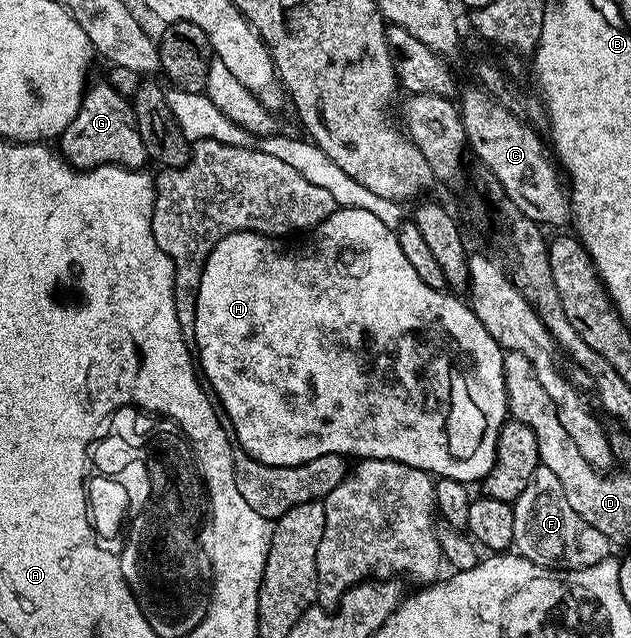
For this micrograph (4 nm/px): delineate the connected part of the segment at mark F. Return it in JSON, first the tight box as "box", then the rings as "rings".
{"box":[512,465,609,571],"rings":[[[541,465],[534,469],[530,485],[522,489],[522,497],[516,499],[512,508],[514,509],[514,551],[524,559],[534,561],[543,567],[573,571],[598,565],[598,561],[609,558],[608,538],[598,533],[594,525],[582,521],[578,513],[574,513],[570,501],[566,501],[562,481],[558,481],[558,477],[554,477],[554,473],[550,473],[548,467]]]}

